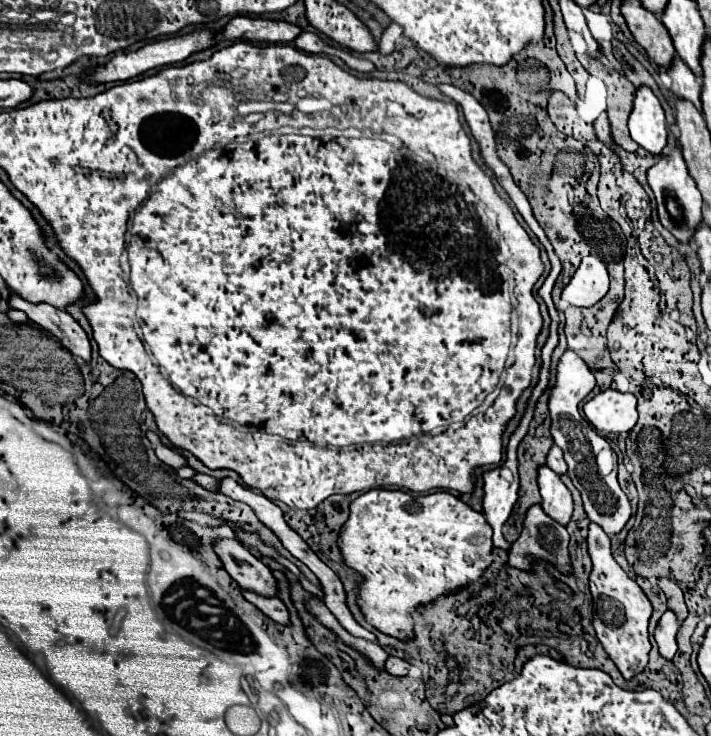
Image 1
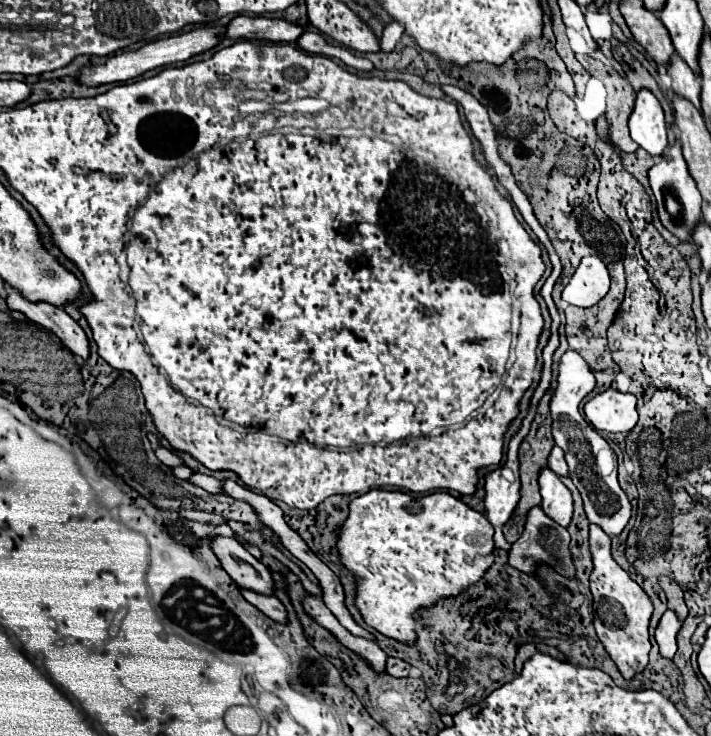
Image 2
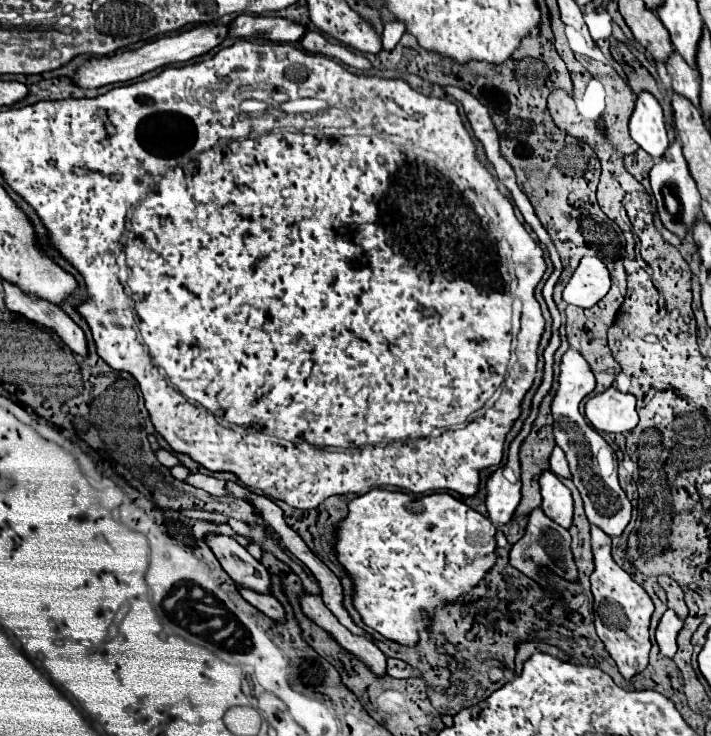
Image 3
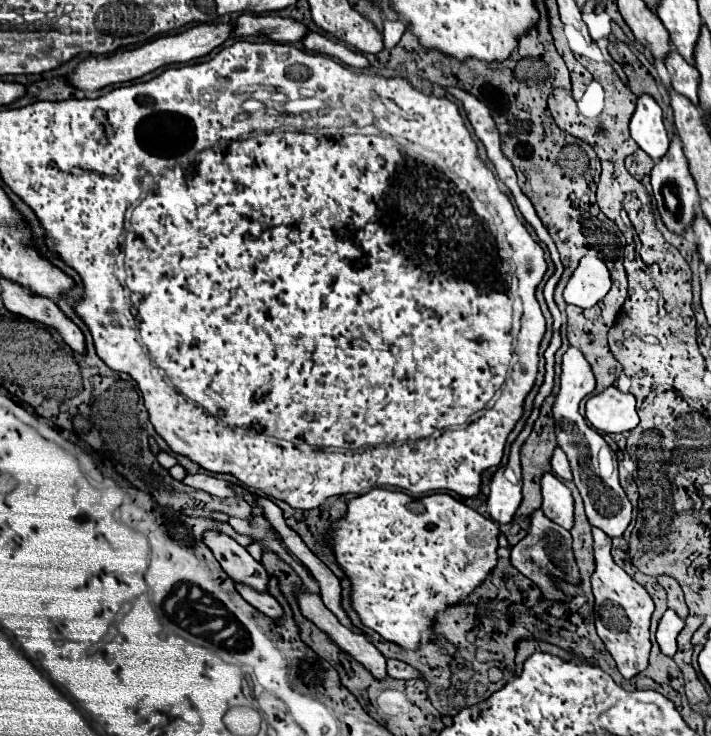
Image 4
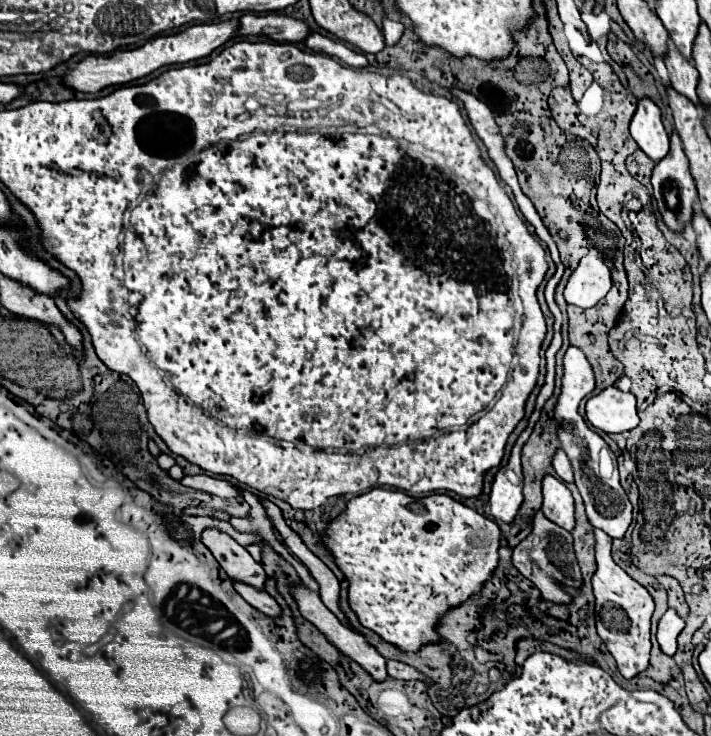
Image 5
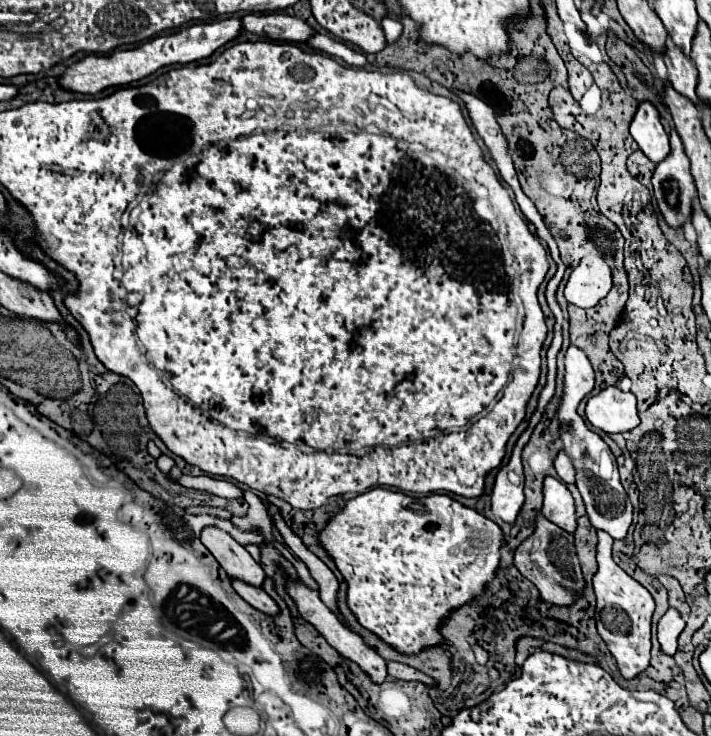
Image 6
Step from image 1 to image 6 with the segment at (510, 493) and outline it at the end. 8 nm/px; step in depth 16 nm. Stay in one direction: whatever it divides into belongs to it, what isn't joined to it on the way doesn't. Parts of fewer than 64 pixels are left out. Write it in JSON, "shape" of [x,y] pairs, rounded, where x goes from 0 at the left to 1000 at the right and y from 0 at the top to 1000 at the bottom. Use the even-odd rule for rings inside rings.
{"shape":[[[703,636],[703,641],[698,644],[698,652],[695,652],[695,660],[692,660],[692,679],[689,679],[692,698],[706,704],[709,709],[720,712],[726,707],[729,693],[734,690],[734,682],[737,682],[734,658],[723,660],[712,649],[712,641],[706,641],[706,636]]]}

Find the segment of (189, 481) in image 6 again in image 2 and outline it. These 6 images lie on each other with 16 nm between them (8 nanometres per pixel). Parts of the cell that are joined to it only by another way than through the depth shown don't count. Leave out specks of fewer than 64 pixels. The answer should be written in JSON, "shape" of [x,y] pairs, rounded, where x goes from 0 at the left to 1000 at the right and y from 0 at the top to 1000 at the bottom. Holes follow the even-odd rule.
{"shape":[[[284,644],[284,647],[270,647],[270,649],[267,649],[267,655],[273,655],[273,658],[284,660],[284,663],[287,663],[287,666],[293,666],[293,668],[312,671],[312,668],[309,668],[309,652],[304,652],[304,649],[298,649],[298,647],[290,647],[290,644]]]}

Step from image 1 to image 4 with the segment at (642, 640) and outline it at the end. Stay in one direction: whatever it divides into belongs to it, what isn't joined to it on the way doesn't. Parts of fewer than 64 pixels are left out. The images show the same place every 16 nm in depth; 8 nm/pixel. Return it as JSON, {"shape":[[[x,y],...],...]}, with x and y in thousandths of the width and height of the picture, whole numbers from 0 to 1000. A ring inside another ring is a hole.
{"shape":[[[833,717],[835,731],[835,761],[838,774],[833,780],[833,804],[838,810],[835,834],[838,834],[838,856],[852,883],[866,897],[866,905],[878,921],[889,921],[911,905],[914,889],[914,837],[920,832],[920,818],[911,804],[892,791],[858,755],[861,734],[844,717]]]}

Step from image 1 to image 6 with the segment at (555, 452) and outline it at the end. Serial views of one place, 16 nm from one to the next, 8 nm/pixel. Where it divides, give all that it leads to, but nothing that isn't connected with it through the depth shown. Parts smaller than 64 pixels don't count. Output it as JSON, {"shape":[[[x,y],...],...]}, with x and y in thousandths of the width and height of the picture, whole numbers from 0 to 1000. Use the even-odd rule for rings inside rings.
{"shape":[[[788,611],[779,622],[779,636],[785,641],[785,649],[796,658],[805,658],[807,655],[807,636],[805,636],[805,628],[799,625],[799,620]]]}

